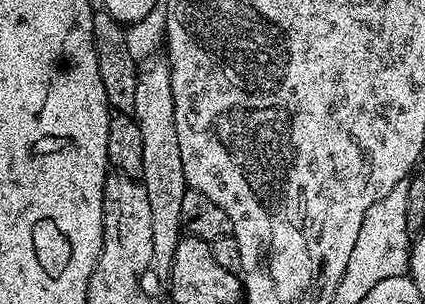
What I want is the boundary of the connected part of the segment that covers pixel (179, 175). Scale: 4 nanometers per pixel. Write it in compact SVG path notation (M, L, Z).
M158 52L138 63L137 100L133 115L141 128L141 156L143 172L141 181L149 196L149 212L153 212L153 260L150 277L159 286L171 281L173 252L184 229L181 220L181 200L185 200L188 184L185 168L181 168L181 148L177 145L177 124L173 116L173 84L166 53Z

